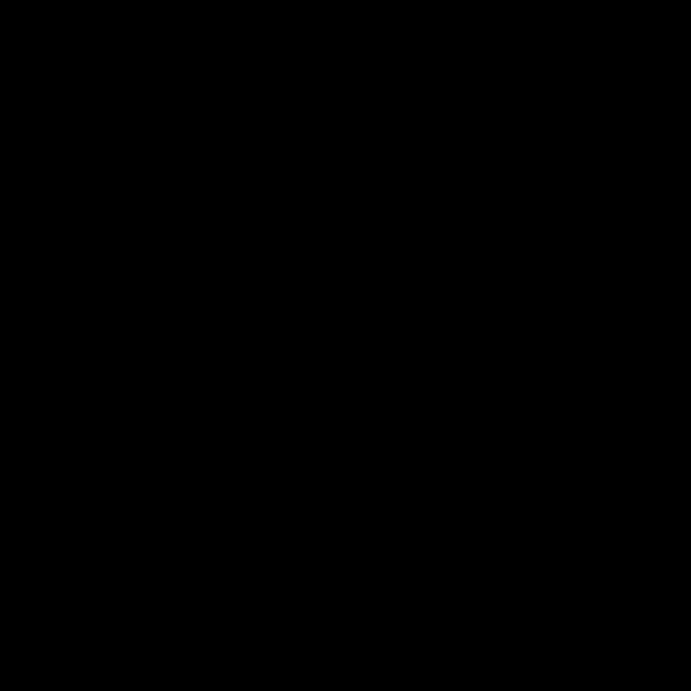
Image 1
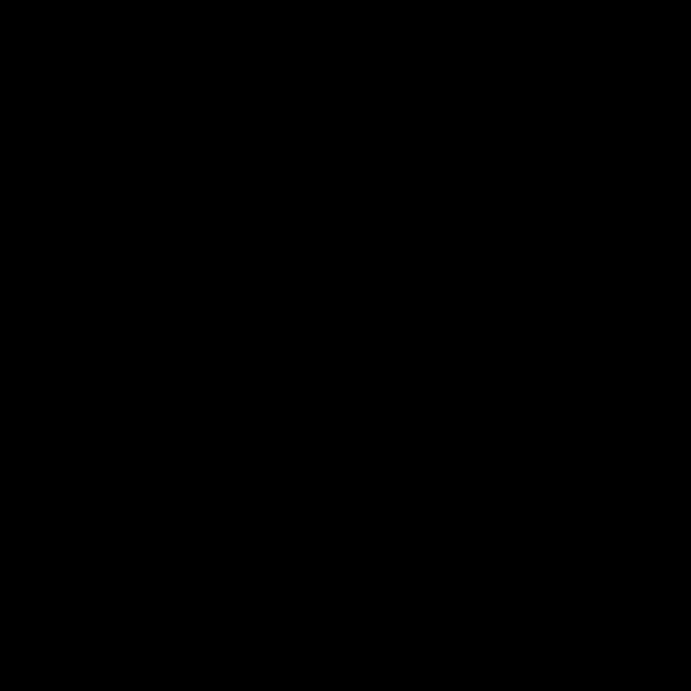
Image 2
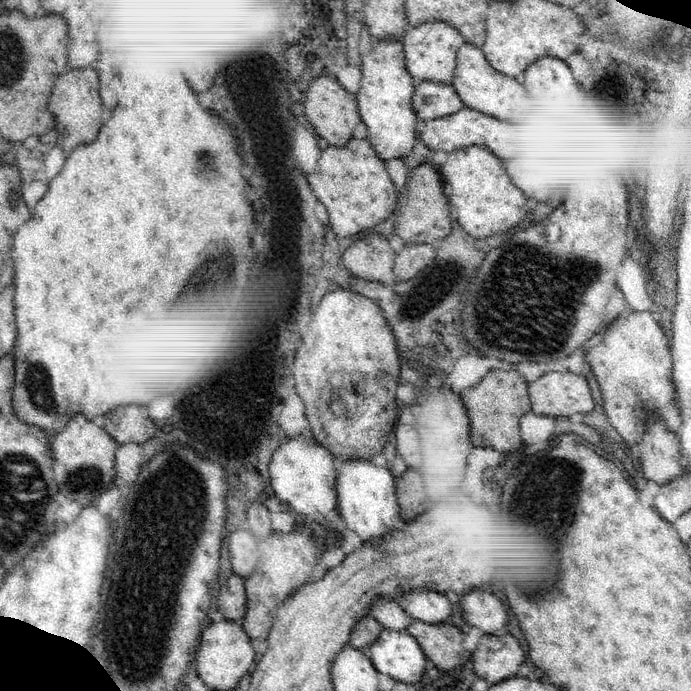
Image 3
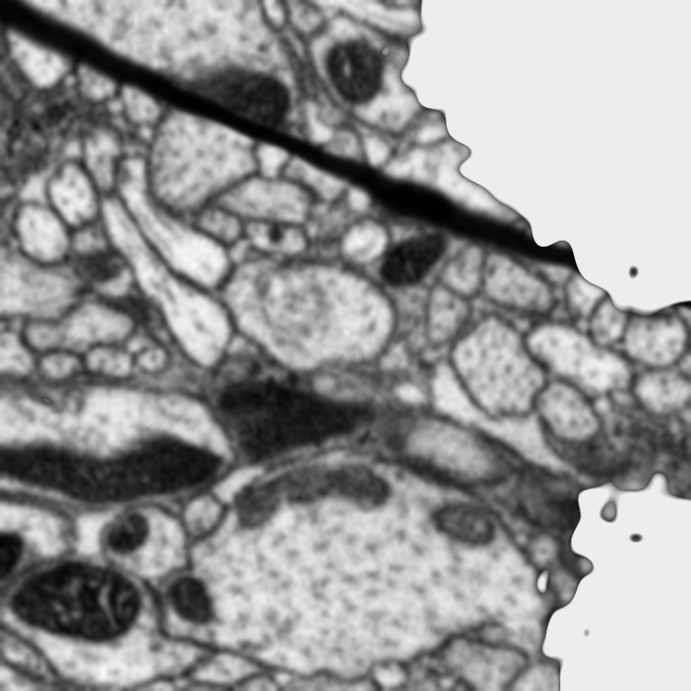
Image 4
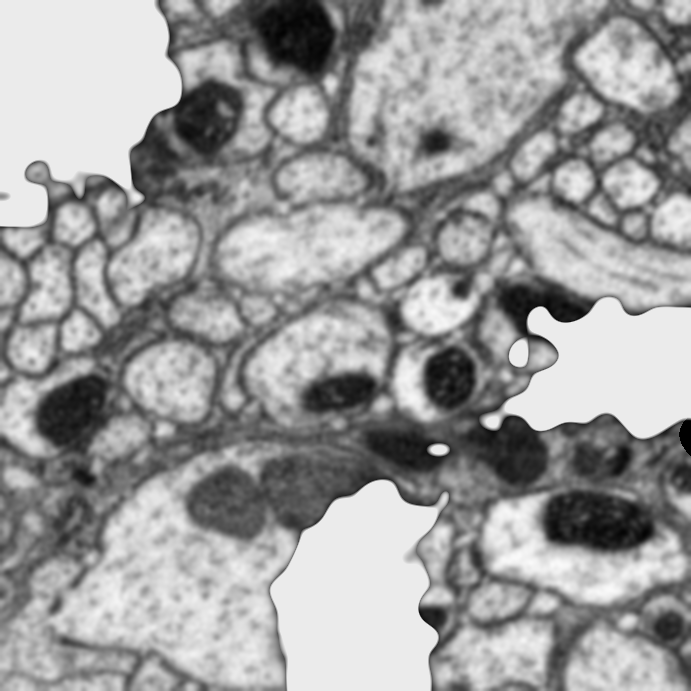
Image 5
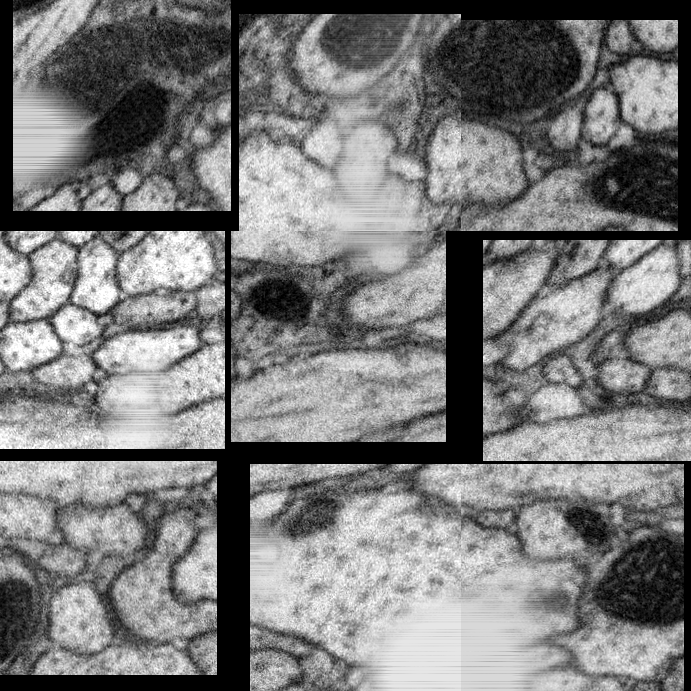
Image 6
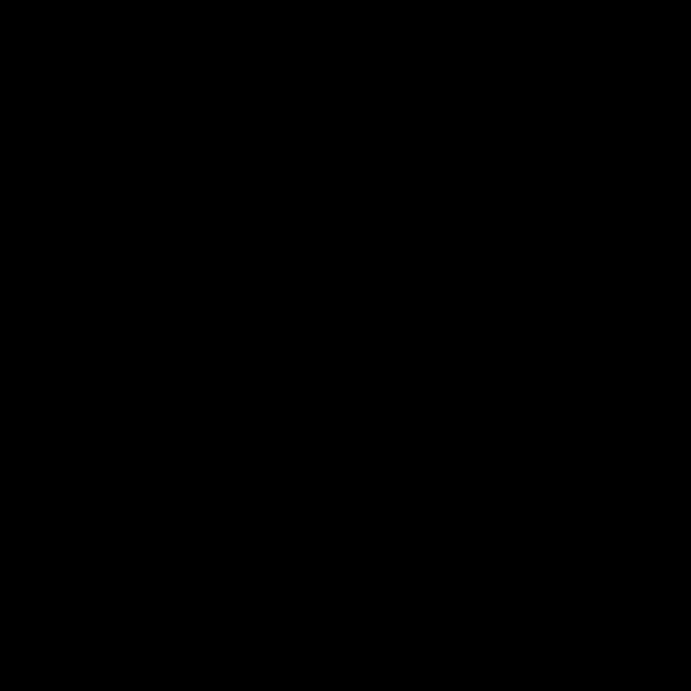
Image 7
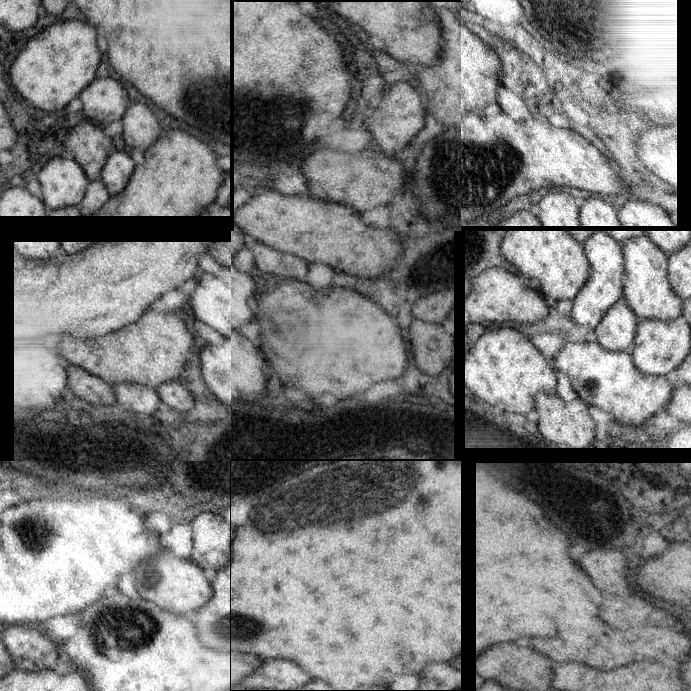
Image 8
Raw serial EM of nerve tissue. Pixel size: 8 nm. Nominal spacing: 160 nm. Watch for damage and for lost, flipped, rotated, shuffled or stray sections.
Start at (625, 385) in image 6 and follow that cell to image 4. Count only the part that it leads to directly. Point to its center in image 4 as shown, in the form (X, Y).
(105, 361)

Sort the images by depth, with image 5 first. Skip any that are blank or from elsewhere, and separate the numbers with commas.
5, 8, 3, 4, 6

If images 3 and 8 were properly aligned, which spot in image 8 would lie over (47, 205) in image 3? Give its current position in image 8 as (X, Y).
(380, 665)

